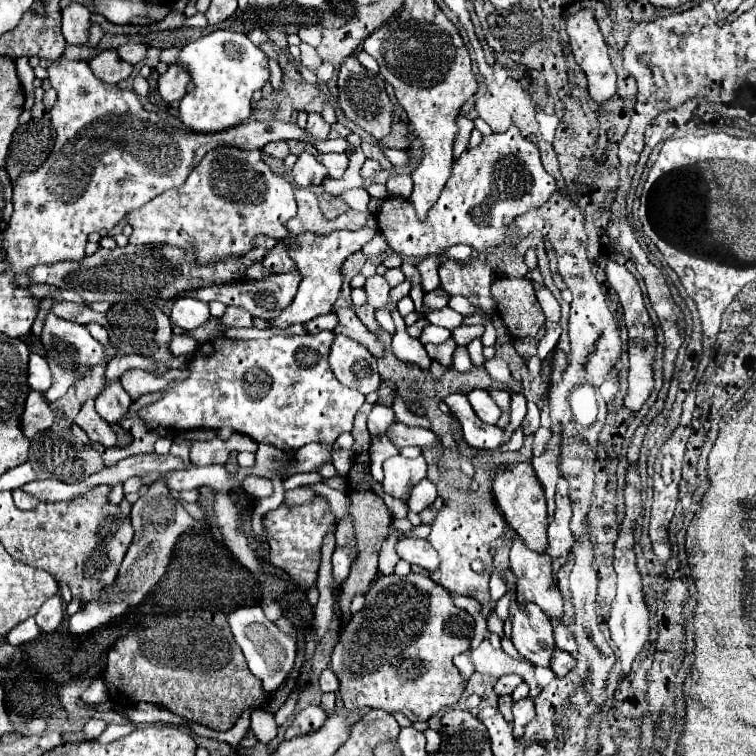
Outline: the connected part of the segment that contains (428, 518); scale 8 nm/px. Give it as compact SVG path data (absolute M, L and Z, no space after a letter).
M437 497L437 499L435 499L435 503L433 503L431 507L427 507L427 509L421 513L421 521L423 521L423 523L427 523L427 525L431 525L431 523L433 523L433 519L435 519L435 513L437 513L441 507L443 507L443 499L441 499L441 497Z

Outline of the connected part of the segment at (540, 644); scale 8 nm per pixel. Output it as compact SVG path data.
M515 597L509 611L513 617L511 639L515 643L515 649L533 665L549 667L553 651L557 651L549 617L533 603L527 605L527 611L523 611Z

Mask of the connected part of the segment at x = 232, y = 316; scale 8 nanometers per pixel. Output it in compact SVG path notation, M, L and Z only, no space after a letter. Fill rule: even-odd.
M227 307L219 321L225 323L225 327L253 327L253 317L241 307Z

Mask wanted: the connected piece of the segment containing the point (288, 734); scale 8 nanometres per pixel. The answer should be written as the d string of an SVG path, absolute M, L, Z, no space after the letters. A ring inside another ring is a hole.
M305 707L299 715L295 715L293 723L285 731L285 739L293 739L305 733L313 733L321 729L321 723L325 723L327 713L321 707Z

